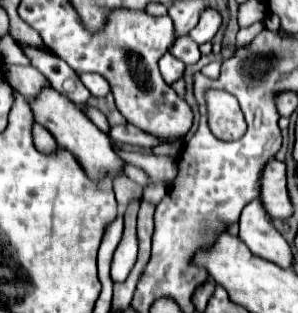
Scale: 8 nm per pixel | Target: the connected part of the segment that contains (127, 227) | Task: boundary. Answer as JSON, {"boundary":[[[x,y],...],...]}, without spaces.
{"boundary":[[[132,199],[128,203],[126,215],[124,215],[124,235],[122,235],[122,241],[118,243],[118,247],[114,251],[114,259],[112,259],[112,275],[110,277],[114,283],[126,281],[126,277],[132,271],[134,261],[136,261],[136,253],[138,253],[138,239],[136,239],[138,207],[140,207],[140,201]]]}

